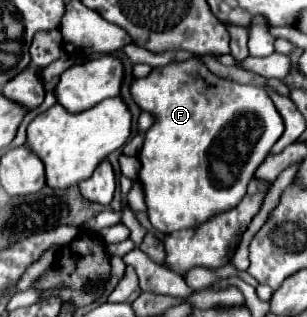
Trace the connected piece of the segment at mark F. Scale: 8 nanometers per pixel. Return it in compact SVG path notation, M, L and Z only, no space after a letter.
M201 56L153 68L149 76L133 78L129 90L141 110L155 114L155 124L145 132L145 142L137 158L141 162L139 182L145 190L147 214L153 228L161 234L197 226L237 206L255 170L283 134L283 118L263 88L235 84L211 74Z

